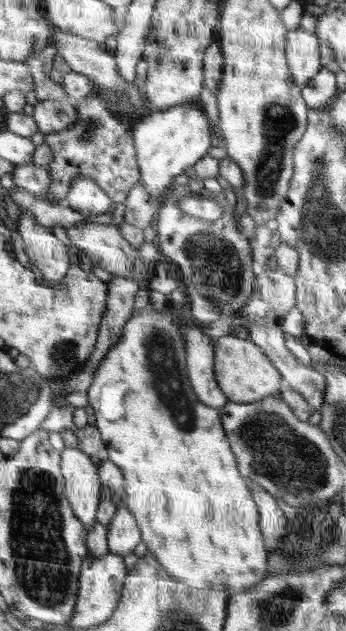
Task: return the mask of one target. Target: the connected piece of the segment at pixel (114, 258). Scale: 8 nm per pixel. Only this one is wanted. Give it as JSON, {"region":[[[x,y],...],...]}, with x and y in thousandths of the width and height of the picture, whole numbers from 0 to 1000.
{"region":[[[220,353],[191,363],[191,374],[223,396],[237,393],[266,403],[295,403],[301,415],[283,422],[292,426],[301,425],[303,429],[312,428],[312,433],[324,436],[384,442],[399,450],[413,444],[434,442],[442,436],[439,420],[416,418],[405,399],[376,390],[376,385],[347,369],[344,360],[324,353]]]}

